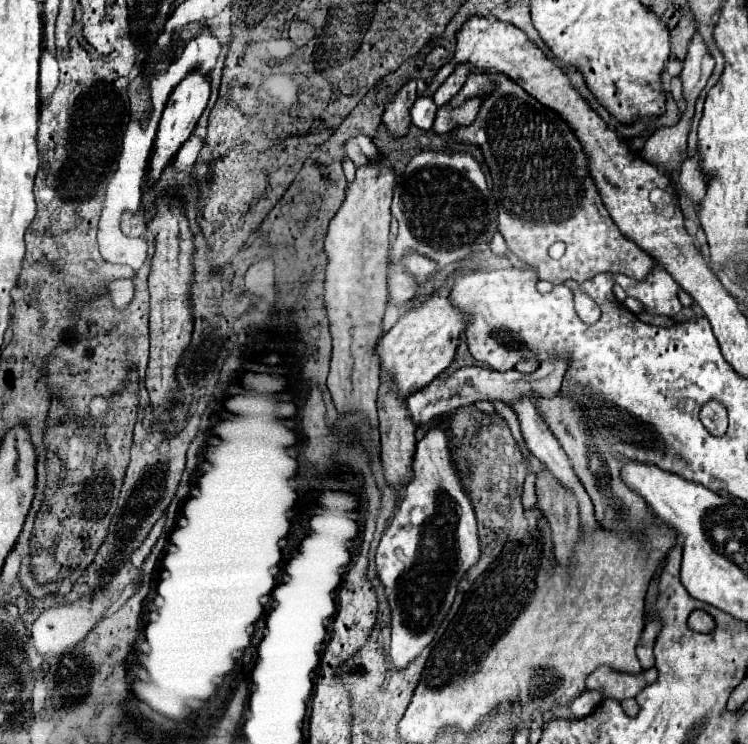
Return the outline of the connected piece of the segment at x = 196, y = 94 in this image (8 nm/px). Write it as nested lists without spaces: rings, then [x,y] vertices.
[[[195,70],[195,72],[187,74],[183,78],[183,82],[169,96],[167,106],[163,110],[163,116],[159,120],[159,128],[157,128],[157,136],[155,136],[155,144],[153,144],[153,154],[151,154],[151,160],[149,160],[149,178],[147,178],[149,186],[153,186],[161,178],[161,172],[165,170],[165,166],[175,158],[179,148],[185,144],[185,140],[195,130],[197,120],[201,118],[201,114],[203,114],[203,110],[207,106],[209,92],[211,92],[209,78],[201,70]]]

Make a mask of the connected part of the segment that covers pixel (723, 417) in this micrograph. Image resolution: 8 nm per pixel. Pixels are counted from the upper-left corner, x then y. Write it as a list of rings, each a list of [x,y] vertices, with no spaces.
[[[707,402],[701,410],[701,422],[703,426],[715,434],[715,436],[723,436],[727,432],[727,410],[723,404],[719,402]]]

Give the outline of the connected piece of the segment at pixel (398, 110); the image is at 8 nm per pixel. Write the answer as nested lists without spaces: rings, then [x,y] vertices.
[[[407,84],[387,104],[385,114],[383,114],[383,122],[385,122],[385,126],[387,126],[387,130],[389,130],[389,134],[393,138],[407,136],[409,126],[411,126],[411,114],[409,112],[411,112],[411,106],[413,106],[415,98],[417,98],[415,86],[413,84]]]

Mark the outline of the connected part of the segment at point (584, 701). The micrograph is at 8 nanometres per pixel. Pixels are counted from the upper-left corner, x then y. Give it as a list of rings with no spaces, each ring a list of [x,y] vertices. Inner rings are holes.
[[[587,690],[587,692],[581,694],[569,708],[571,708],[571,712],[573,712],[575,718],[585,718],[585,716],[591,714],[591,708],[595,708],[595,706],[599,704],[601,698],[603,698],[603,696],[601,696],[599,692]]]

